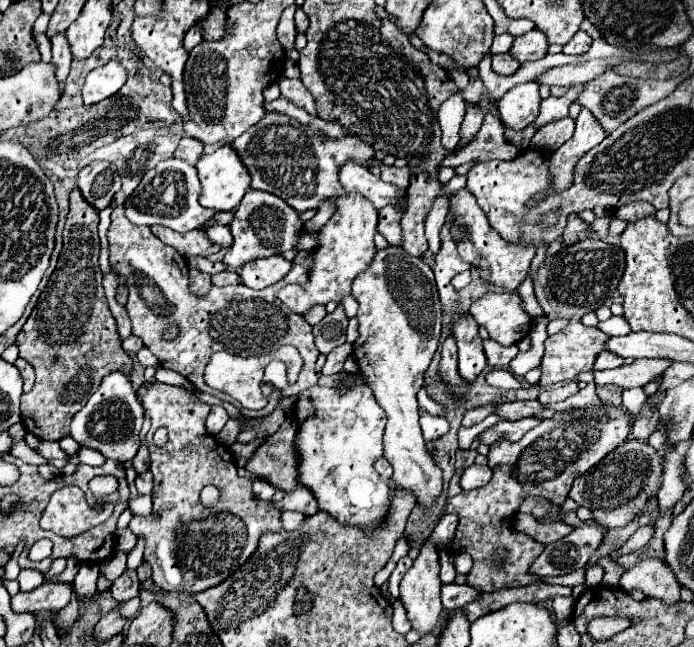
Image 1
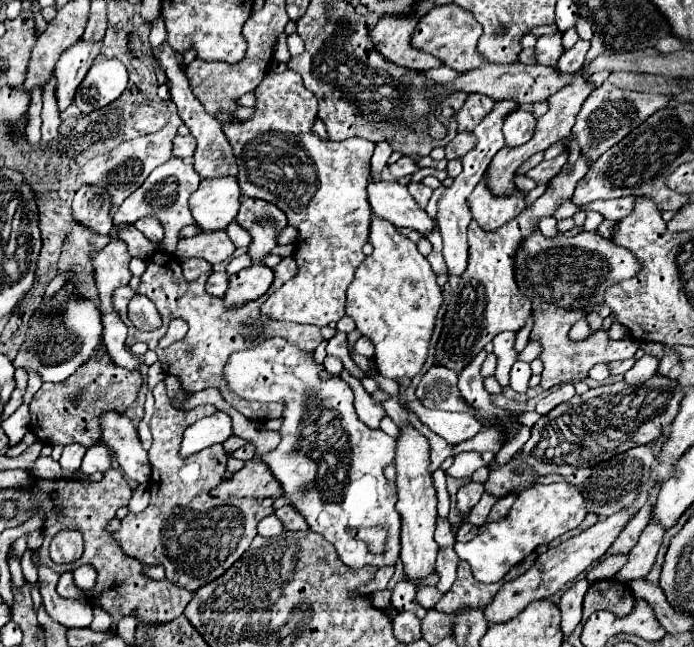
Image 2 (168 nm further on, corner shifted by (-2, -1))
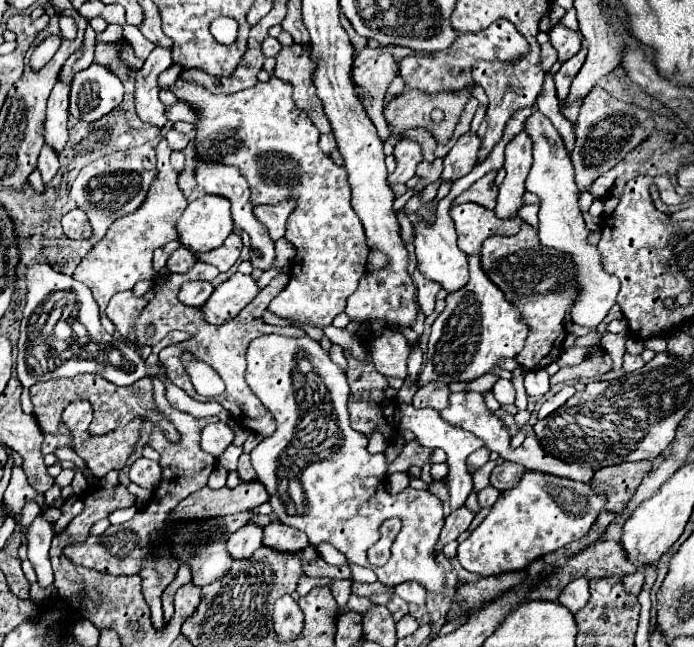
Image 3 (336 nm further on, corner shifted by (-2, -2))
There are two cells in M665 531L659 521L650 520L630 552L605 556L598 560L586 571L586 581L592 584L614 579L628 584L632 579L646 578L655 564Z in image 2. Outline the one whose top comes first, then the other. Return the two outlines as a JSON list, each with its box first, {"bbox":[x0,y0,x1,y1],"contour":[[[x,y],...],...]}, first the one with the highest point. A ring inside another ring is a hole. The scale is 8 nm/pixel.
[{"bbox":[612,520,665,584],"contour":[[[650,520],[635,547],[631,548],[629,561],[626,561],[625,566],[612,579],[628,584],[632,579],[646,578],[655,564],[665,531],[659,521]]]},{"bbox":[586,552,630,584],"contour":[[[630,552],[605,556],[602,560],[598,560],[586,571],[586,581],[592,584],[612,579],[625,566],[626,561],[629,561],[629,556]]]}]

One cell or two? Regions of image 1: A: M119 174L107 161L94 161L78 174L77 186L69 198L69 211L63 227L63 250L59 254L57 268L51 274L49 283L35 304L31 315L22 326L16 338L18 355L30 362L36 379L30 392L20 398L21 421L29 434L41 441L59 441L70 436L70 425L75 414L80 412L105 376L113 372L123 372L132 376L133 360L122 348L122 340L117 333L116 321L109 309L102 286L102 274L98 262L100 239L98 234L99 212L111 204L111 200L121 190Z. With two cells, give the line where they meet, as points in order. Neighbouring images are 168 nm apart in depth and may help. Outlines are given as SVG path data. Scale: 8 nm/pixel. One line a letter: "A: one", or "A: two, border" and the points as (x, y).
A: two, border (76, 186), (83, 199), (98, 213)

